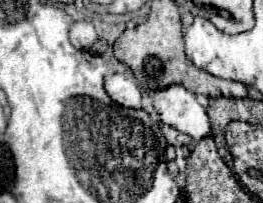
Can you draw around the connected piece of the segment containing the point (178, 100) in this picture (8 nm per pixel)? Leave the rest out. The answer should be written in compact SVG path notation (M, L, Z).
M171 84L163 90L151 90L145 94L151 98L153 108L163 124L177 128L195 140L211 134L211 124L207 118L207 97L204 96L203 103L199 96L187 92L181 84Z

